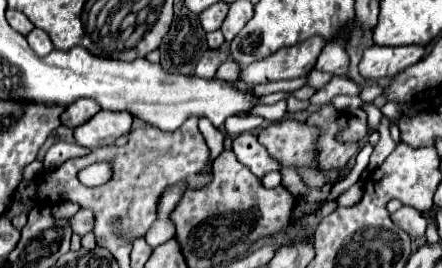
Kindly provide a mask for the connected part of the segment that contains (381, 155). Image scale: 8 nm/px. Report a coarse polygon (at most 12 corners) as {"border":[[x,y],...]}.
{"border":[[387,118],[379,124],[377,142],[369,168],[375,170],[395,148]]}

